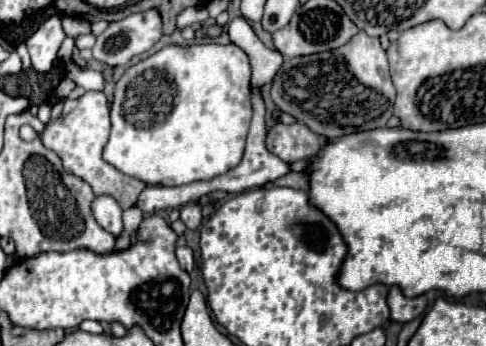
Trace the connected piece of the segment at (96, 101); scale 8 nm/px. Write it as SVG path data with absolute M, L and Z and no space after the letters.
M86 92L82 98L76 100L64 98L64 116L58 118L56 122L46 124L46 130L42 132L42 142L46 148L54 150L62 158L64 168L70 174L86 180L92 186L94 194L110 194L126 210L128 198L130 198L130 206L134 206L138 194L146 188L146 184L142 180L122 174L102 158L102 150L108 142L108 134L110 134L110 114L104 92Z

